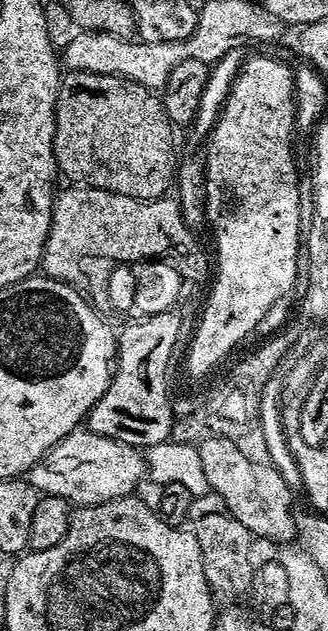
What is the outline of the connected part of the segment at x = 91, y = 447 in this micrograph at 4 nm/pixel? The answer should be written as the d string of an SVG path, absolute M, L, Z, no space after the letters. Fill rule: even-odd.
M78 428L47 451L30 468L27 477L38 495L59 496L80 508L130 497L146 474L145 455L138 447L99 436L87 428Z

